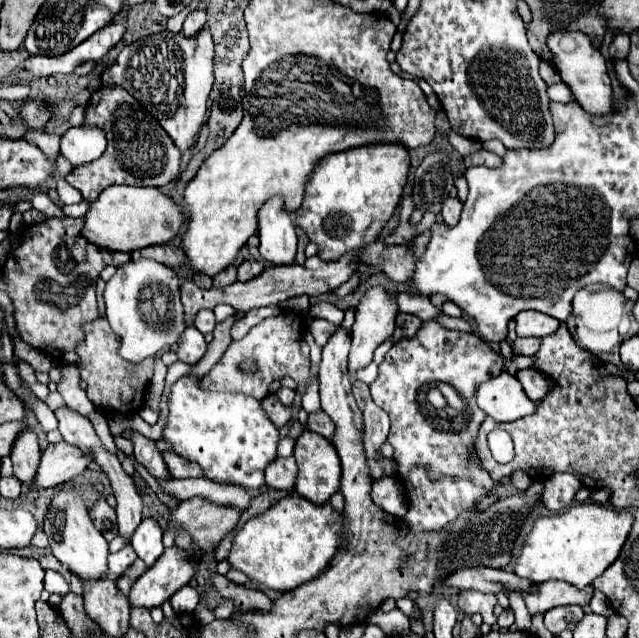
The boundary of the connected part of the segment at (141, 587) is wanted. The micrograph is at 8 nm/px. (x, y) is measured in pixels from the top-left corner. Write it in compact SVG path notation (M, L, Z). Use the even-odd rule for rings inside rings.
M178 547L164 549L160 559L130 589L130 607L154 609L168 601L196 573L196 565L186 561L186 553Z

